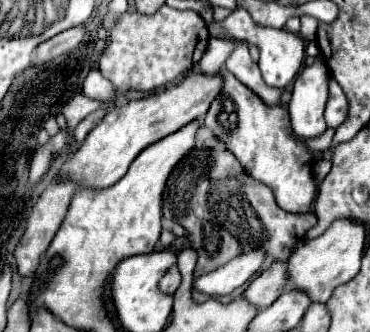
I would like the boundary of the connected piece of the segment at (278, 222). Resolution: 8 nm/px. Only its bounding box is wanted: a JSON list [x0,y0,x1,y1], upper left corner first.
[162,149,316,277]

